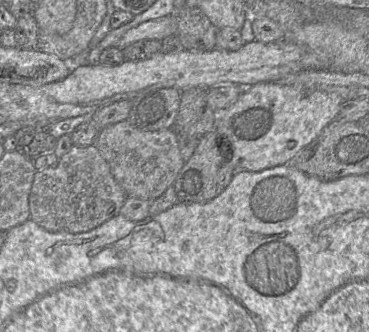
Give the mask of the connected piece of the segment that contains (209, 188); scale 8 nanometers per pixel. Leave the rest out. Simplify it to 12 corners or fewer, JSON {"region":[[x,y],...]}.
{"region":[[199,139],[175,182],[177,201],[205,203],[234,177],[229,142]]}

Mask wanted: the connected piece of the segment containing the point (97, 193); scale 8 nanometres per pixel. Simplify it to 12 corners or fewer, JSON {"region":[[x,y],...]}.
{"region":[[98,148],[36,170],[30,219],[87,232],[126,199]]}

